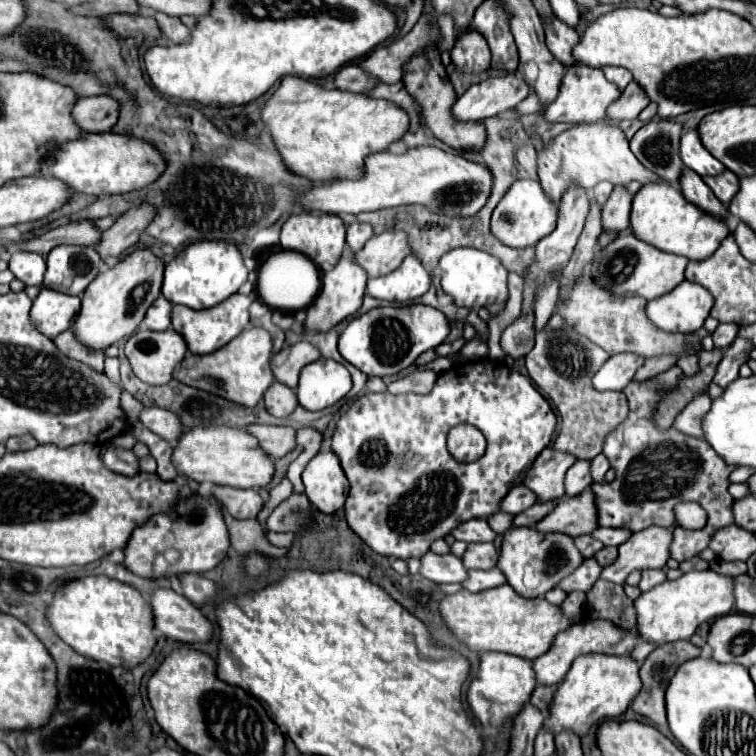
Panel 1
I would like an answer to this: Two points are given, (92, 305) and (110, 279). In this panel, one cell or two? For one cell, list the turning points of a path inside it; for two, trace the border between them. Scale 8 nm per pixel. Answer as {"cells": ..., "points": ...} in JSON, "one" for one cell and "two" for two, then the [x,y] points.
{"cells":"one","points":[[105,293]]}

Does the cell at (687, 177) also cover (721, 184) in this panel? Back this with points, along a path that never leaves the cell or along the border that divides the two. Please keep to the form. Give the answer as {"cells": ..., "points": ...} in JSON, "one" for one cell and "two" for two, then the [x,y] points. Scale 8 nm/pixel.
{"cells":"two","points":[[702,177],[702,179],[705,181],[705,184],[709,186],[710,191],[713,191],[713,194],[727,208]]}

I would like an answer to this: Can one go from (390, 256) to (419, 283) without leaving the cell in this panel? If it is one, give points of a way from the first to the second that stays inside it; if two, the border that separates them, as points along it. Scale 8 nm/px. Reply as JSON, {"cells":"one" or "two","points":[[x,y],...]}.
{"cells":"two","points":[[368,279],[386,276],[393,272],[393,270],[397,270],[403,263],[403,260],[412,253]]}

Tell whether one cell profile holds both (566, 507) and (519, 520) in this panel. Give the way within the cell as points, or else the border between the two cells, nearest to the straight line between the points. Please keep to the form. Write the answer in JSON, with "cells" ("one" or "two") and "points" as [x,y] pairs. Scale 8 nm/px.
{"cells":"two","points":[[534,527],[545,516],[548,516],[557,507],[558,500]]}

